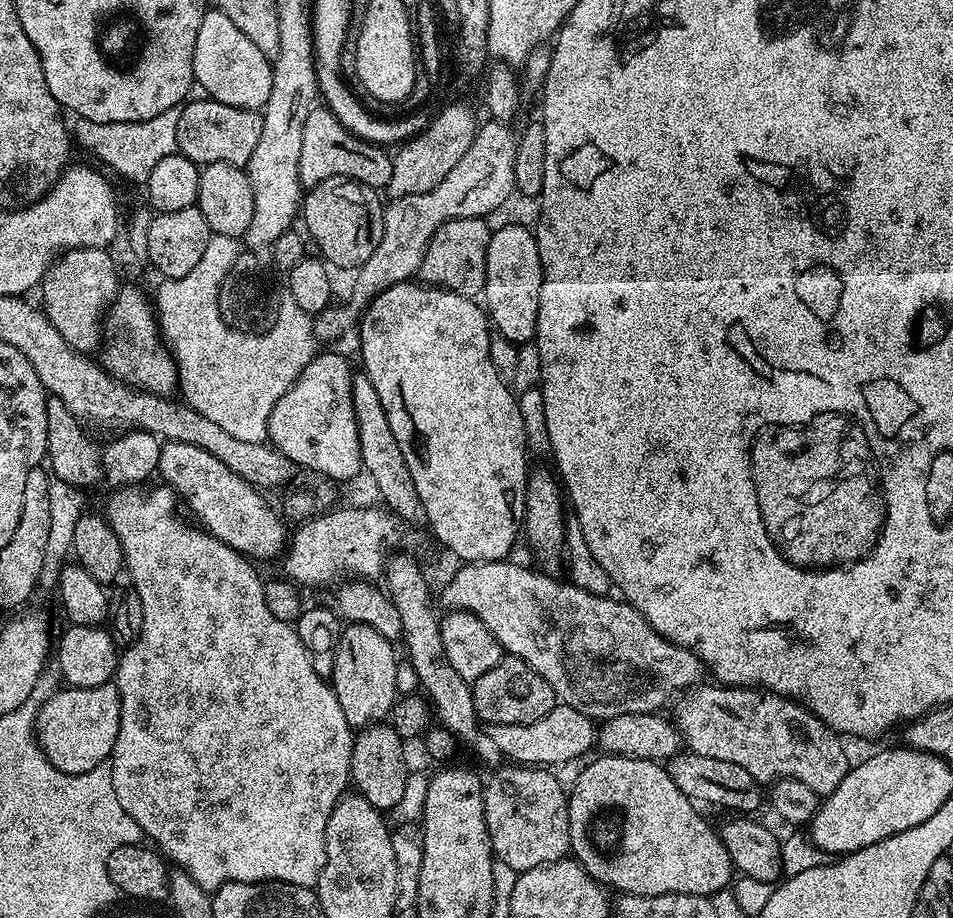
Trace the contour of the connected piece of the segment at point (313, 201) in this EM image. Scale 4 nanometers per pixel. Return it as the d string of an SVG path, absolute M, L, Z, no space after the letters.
M326 178L326 182L318 182L318 186L307 189L302 200L302 215L316 243L315 251L329 265L342 269L357 269L363 266L366 258L370 258L370 254L374 254L374 246L378 246L378 241L382 238L384 221L384 204L380 196L381 193L377 189L350 178Z

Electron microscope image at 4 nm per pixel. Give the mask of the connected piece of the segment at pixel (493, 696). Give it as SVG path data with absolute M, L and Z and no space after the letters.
M505 655L482 678L471 681L472 697L477 721L490 724L529 724L538 722L538 718L546 718L558 701L554 690L550 690L550 682L546 682L517 656Z

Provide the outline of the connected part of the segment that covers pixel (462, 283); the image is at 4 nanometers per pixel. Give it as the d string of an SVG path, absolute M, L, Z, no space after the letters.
M458 218L447 220L430 238L426 254L422 258L418 276L425 284L443 286L446 290L463 296L479 297L486 282L486 250L490 246L493 229L487 219Z

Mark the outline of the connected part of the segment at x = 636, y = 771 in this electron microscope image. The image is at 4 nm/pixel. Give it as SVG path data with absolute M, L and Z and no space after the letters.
M600 754L597 757L577 774L568 792L568 847L593 880L630 896L657 896L669 892L710 898L715 892L725 891L734 877L730 854L726 854L719 831L704 821L701 809L674 786L674 778L670 778L667 767L633 756Z

